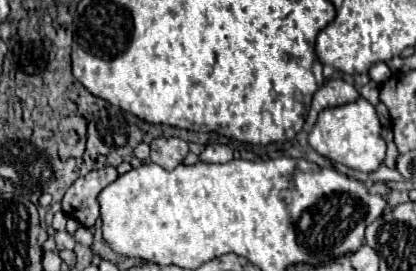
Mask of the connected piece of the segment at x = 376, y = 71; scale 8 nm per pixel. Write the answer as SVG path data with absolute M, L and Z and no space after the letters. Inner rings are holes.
M376 62L372 68L370 68L370 78L374 80L374 82L378 82L378 84L384 84L390 76L392 76L392 72L390 72L390 68L386 66L386 62Z

